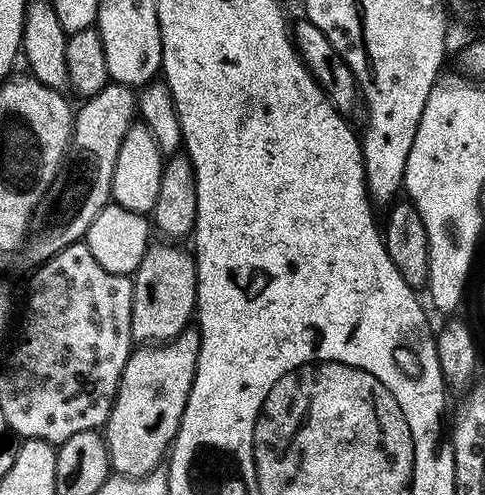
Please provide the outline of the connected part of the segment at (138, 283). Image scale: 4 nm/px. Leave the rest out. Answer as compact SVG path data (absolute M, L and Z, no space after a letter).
M158 242L146 248L132 276L132 337L138 345L169 343L191 326L198 305L198 274L193 254L187 248L185 251L182 245Z

